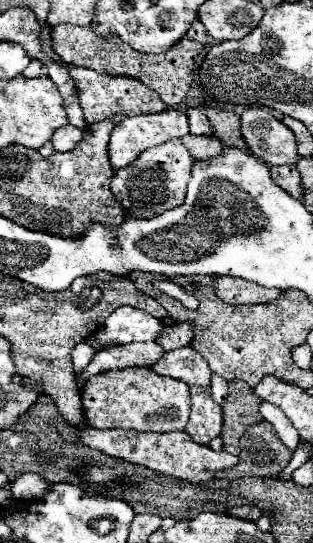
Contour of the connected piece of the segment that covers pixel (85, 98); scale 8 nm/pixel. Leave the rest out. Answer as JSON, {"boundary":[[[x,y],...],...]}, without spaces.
{"boundary":[[[44,26],[40,32],[40,46],[42,52],[56,60],[58,64],[64,64],[64,68],[70,72],[74,84],[76,84],[76,92],[80,98],[80,106],[86,118],[86,124],[96,124],[100,120],[106,118],[114,118],[114,116],[134,116],[134,114],[148,114],[148,112],[164,112],[168,106],[160,100],[160,96],[150,90],[142,80],[130,78],[130,76],[110,76],[110,74],[98,74],[90,68],[82,68],[82,66],[74,66],[74,64],[66,64],[64,60],[60,60],[60,56],[52,50],[52,28]]]}

